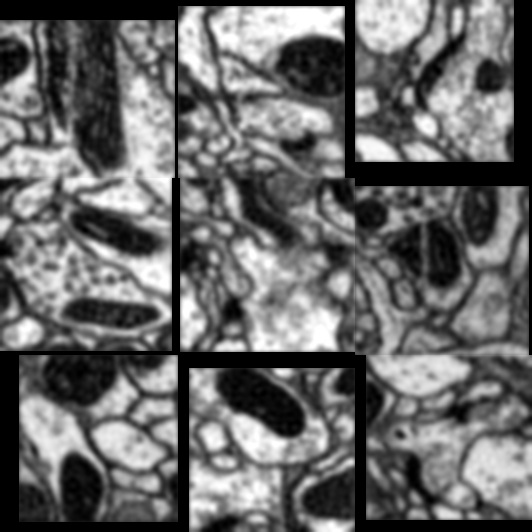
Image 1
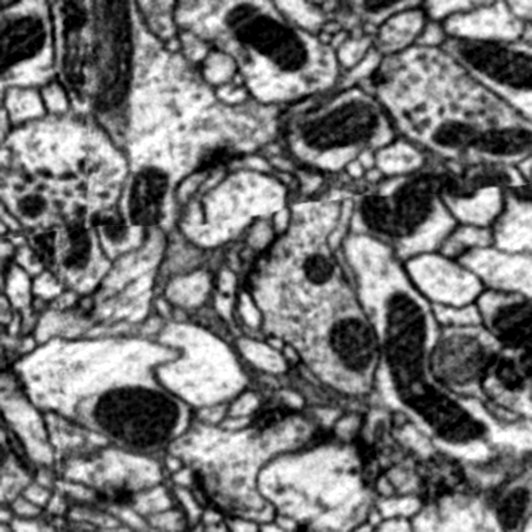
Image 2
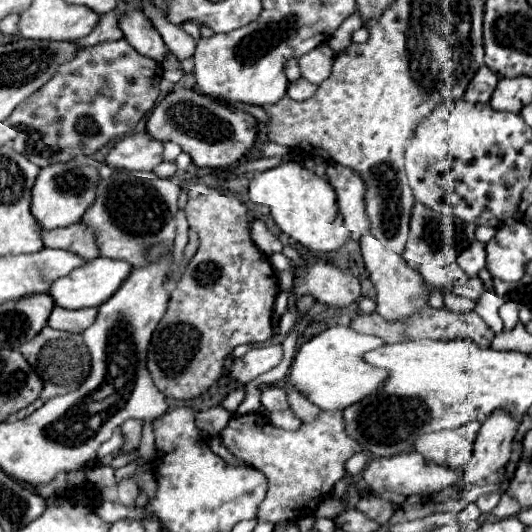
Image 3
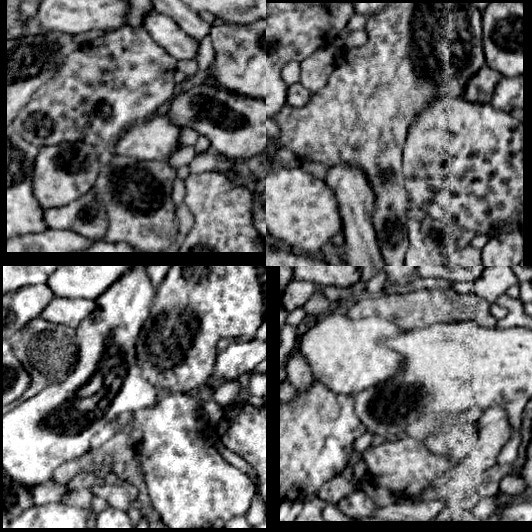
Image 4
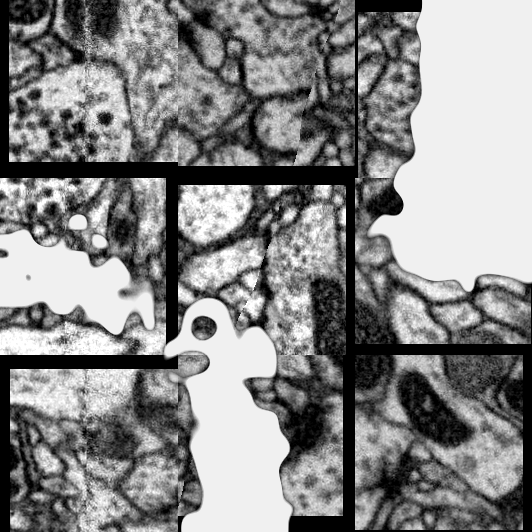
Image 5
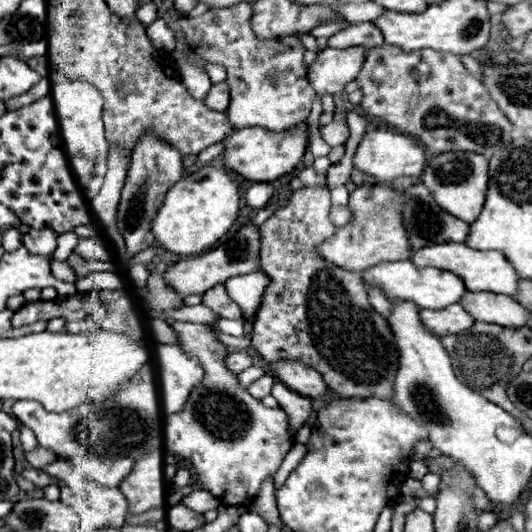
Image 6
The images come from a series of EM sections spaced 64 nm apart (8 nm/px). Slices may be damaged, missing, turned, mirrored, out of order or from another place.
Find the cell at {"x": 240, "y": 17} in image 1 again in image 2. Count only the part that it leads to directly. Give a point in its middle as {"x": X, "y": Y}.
{"x": 106, "y": 384}

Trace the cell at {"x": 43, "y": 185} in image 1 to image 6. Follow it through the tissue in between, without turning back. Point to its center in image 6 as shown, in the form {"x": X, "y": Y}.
{"x": 333, "y": 69}

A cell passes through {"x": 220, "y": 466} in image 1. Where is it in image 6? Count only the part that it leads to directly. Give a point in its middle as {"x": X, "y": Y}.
{"x": 218, "y": 97}

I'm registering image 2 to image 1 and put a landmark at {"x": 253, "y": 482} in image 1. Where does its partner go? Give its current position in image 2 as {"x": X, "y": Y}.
{"x": 256, "y": 114}

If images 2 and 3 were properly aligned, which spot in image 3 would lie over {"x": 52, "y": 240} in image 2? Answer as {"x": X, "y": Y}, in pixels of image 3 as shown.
{"x": 455, "y": 236}

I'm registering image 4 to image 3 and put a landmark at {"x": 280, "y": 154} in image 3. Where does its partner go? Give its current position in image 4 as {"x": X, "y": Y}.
{"x": 281, "y": 160}

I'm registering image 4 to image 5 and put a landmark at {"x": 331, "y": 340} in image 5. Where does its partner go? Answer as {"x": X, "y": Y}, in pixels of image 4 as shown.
{"x": 191, "y": 318}

